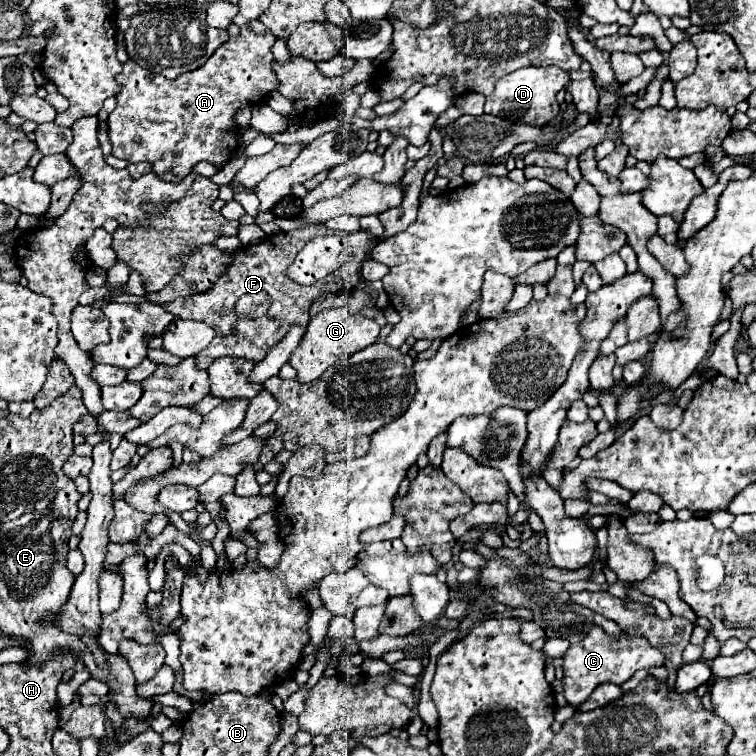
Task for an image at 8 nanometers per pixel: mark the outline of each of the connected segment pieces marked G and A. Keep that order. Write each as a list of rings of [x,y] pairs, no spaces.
[[[345,306],[323,310],[309,320],[305,336],[301,338],[297,350],[291,354],[289,364],[297,370],[297,380],[301,384],[309,384],[315,378],[319,378],[329,366],[333,366],[341,356],[351,356],[377,342],[379,330],[381,328],[375,320],[365,318],[361,314],[351,314]]]
[[[253,20],[253,24],[241,28],[239,36],[231,36],[219,46],[205,66],[175,80],[147,72],[133,60],[125,62],[123,72],[117,76],[121,84],[121,92],[115,96],[117,108],[109,114],[113,156],[127,162],[149,162],[153,172],[165,182],[183,180],[201,160],[223,170],[239,144],[239,130],[235,130],[233,122],[235,112],[251,106],[249,98],[261,100],[279,86],[271,68],[273,42],[275,36],[269,28]]]

